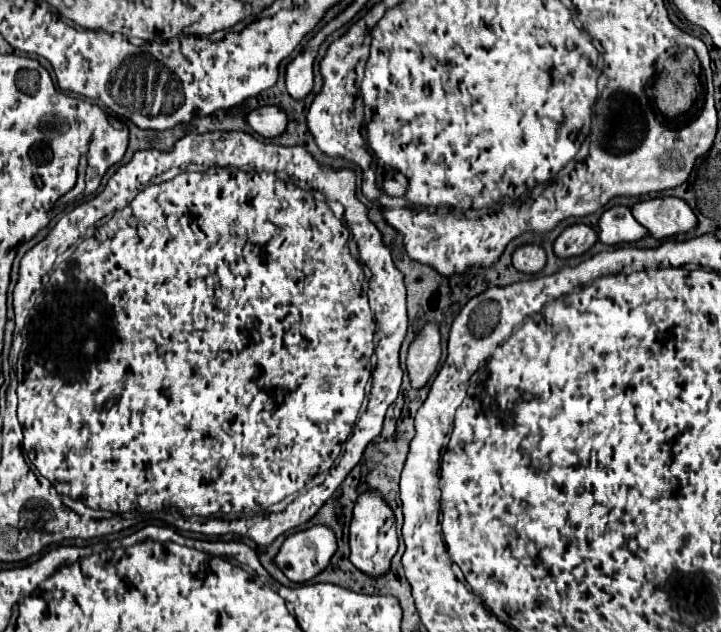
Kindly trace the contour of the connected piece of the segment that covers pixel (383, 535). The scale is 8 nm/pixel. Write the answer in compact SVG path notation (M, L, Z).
M366 490L358 496L352 512L350 522L350 560L352 564L370 576L382 576L382 572L388 572L390 560L398 550L398 536L396 536L396 524L394 514L388 502L382 498L378 490Z

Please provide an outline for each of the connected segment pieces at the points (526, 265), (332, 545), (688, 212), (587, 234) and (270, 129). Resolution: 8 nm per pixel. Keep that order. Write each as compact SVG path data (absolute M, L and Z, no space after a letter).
M524 244L524 246L514 250L512 264L514 264L516 270L526 272L526 274L540 272L542 266L546 264L546 252L538 244Z
M312 526L288 536L276 556L278 568L292 582L308 582L320 574L336 552L336 536L326 526Z
M674 196L640 200L632 206L632 214L654 238L668 238L678 232L688 232L696 228L698 222L692 208Z
M586 224L568 226L554 242L554 254L558 258L570 258L586 252L598 240L596 232Z
M262 106L248 116L248 124L266 138L280 136L288 126L288 116L278 106Z

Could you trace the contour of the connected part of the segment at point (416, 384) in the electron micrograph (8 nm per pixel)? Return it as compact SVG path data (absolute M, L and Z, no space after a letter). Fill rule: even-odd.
M434 320L426 322L422 330L416 334L408 348L406 356L406 372L410 376L412 388L422 388L428 384L432 374L436 372L436 366L440 362L440 330Z

